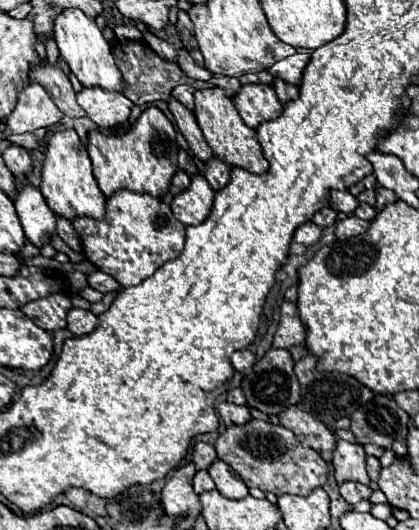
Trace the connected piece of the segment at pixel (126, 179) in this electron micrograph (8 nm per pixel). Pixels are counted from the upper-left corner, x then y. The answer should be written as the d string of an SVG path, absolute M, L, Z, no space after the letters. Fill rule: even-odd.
M147 107L137 119L135 127L131 127L131 131L127 131L125 135L107 137L99 131L91 131L87 143L89 159L93 163L93 175L105 197L111 197L121 189L129 189L163 199L169 191L171 177L177 171L177 149L175 129L157 107Z

